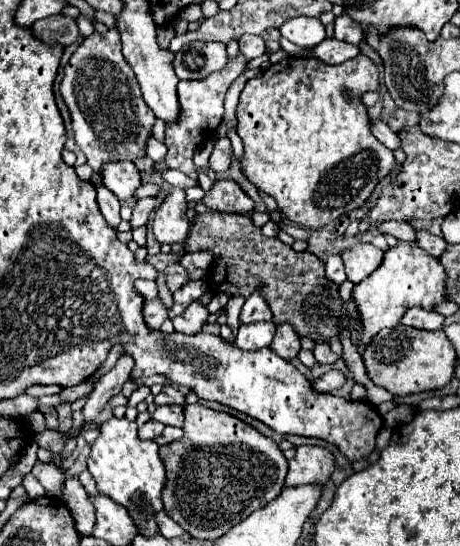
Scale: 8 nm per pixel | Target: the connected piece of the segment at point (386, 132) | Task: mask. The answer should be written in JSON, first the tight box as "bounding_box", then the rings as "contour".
{"bounding_box":[371,120,399,150],"contour":[[[375,120],[375,122],[371,122],[371,134],[373,134],[381,144],[385,144],[389,150],[399,148],[397,132],[393,132],[383,120]]]}

